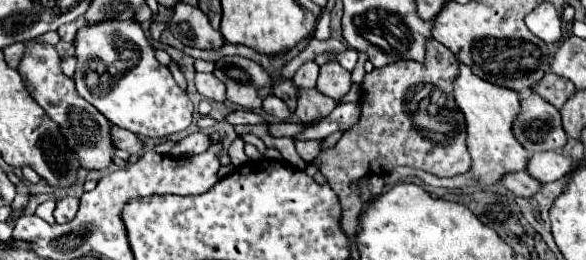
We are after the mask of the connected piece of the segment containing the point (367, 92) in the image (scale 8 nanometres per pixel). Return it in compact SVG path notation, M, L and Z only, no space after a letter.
M432 40L428 44L428 54L424 64L412 62L412 60L398 60L394 64L382 66L378 70L372 70L364 76L362 84L362 116L360 120L344 132L340 142L318 154L314 164L320 166L320 172L326 176L332 190L338 194L342 210L341 226L343 232L349 238L353 237L358 229L358 216L362 210L360 197L350 191L350 182L368 176L368 174L388 174L396 166L410 166L424 172L430 172L434 176L456 176L470 170L470 154L466 150L466 124L464 114L460 108L456 108L456 102L452 98L452 82L456 80L458 72L458 60L456 56L440 42Z

